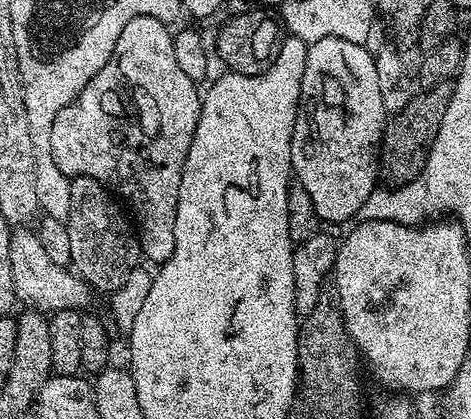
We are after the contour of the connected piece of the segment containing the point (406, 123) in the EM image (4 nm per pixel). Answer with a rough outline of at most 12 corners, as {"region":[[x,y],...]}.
{"region":[[453,84],[426,87],[390,115],[379,168],[415,179],[439,134]]}

